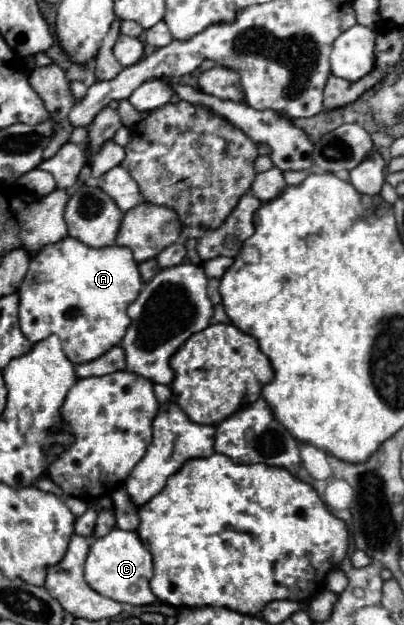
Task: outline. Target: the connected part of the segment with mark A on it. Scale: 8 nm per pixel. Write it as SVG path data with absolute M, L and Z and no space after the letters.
M65 236L55 244L47 244L31 258L19 294L21 332L39 342L49 334L57 334L65 356L73 364L85 364L117 346L131 324L127 306L139 296L141 274L133 254L125 246L91 248L73 236Z

